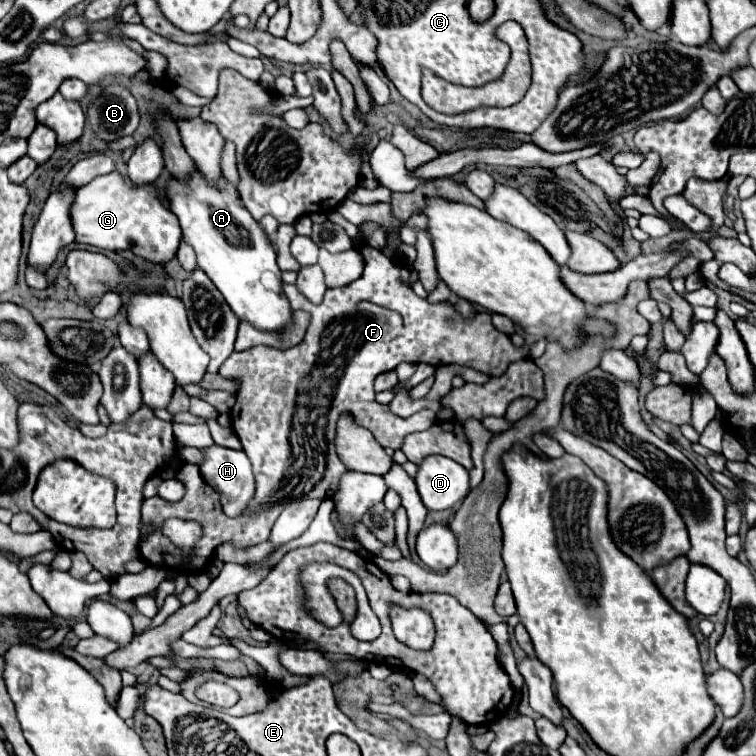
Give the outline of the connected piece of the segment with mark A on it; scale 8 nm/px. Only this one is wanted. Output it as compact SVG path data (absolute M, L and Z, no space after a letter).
M199 173L187 183L173 179L165 189L171 201L171 211L181 221L183 237L197 253L197 265L217 285L239 321L269 333L289 327L293 323L293 309L283 295L281 269L275 261L275 249L261 225L239 203L237 187L223 179L219 181L219 191L211 189Z

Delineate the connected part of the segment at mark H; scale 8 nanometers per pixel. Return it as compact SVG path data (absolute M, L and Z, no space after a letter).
M211 445L205 449L205 461L201 463L201 475L211 485L223 503L223 511L229 517L239 517L247 509L251 495L255 495L255 483L251 463L243 451Z

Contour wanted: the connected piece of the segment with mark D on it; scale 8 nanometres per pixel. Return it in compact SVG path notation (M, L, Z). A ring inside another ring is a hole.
M443 455L427 457L419 465L415 483L423 505L429 511L453 509L471 491L469 471Z

